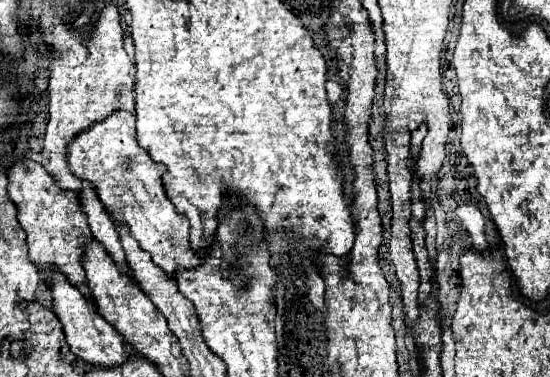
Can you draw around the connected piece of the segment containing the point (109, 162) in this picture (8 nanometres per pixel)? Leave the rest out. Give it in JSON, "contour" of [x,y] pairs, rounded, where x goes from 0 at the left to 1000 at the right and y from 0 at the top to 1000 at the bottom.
{"contour":[[[209,297],[205,308],[198,308],[198,318],[187,318],[184,329],[169,329],[169,340],[151,350],[147,361],[140,361],[125,382],[125,408],[122,414],[125,414],[129,456],[144,477],[158,477],[158,483],[169,488],[169,499],[173,499],[184,541],[191,546],[191,557],[213,589],[220,589],[235,605],[238,626],[253,642],[253,653],[264,668],[275,674],[278,695],[307,737],[318,737],[329,711],[344,716],[344,711],[362,706],[362,684],[355,674],[344,674],[344,663],[347,663],[347,653],[344,653],[344,584],[336,584],[336,573],[322,568],[322,557],[315,552],[315,541],[300,520],[300,499],[296,499],[296,483],[293,483],[293,467],[300,462],[300,440],[278,435],[278,424],[271,419],[264,393],[253,387],[249,366],[245,366],[245,308],[242,302]]]}

